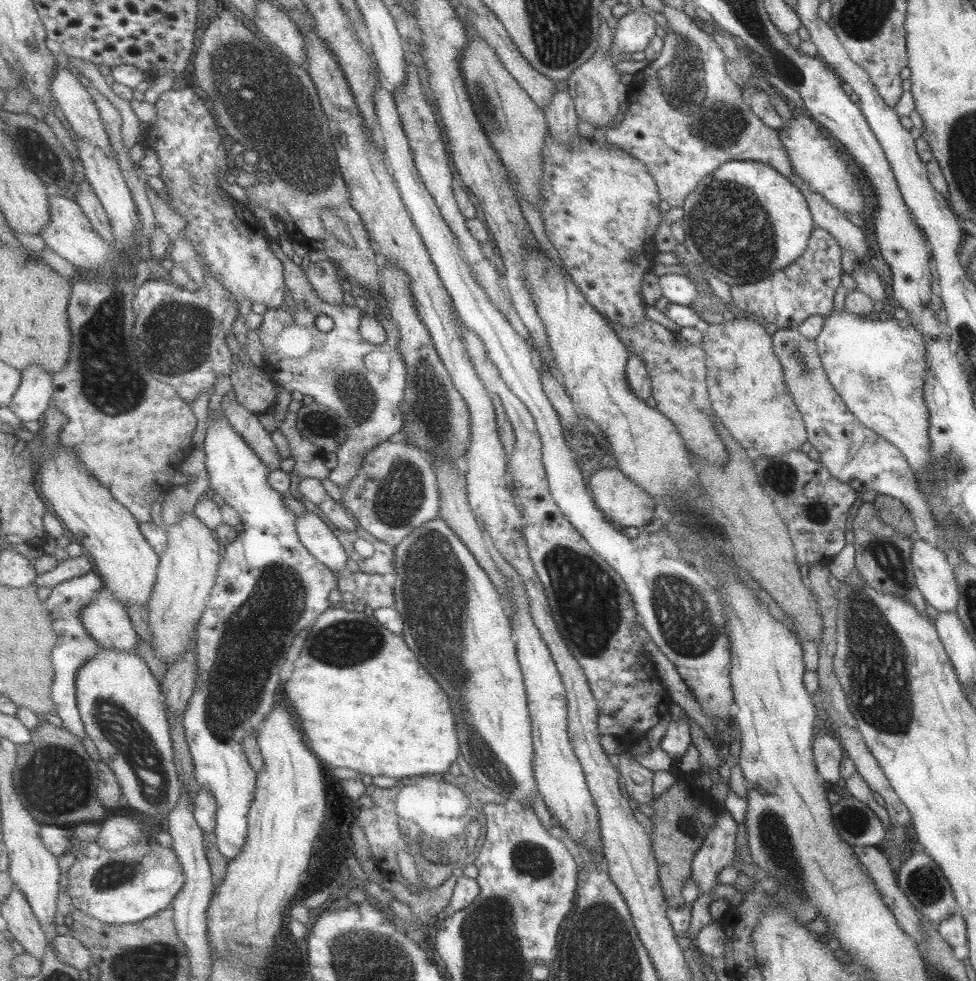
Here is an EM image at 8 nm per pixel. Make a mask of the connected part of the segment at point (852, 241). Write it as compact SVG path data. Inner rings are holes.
M663 4L661 14L667 21L667 31L665 31L666 37L662 41L661 53L659 53L659 57L649 62L647 67L642 68L634 75L633 80L629 83L630 95L628 96L628 100L626 102L627 109L623 112L623 120L617 128L611 129L607 126L602 131L605 140L609 143L619 145L622 150L630 153L630 156L633 156L637 160L641 160L642 163L646 165L647 171L649 171L650 175L653 176L660 200L667 202L670 207L680 208L680 206L684 203L685 197L692 190L695 190L695 184L697 184L705 175L711 174L711 172L713 172L720 164L723 164L728 160L754 160L755 162L766 164L767 166L774 168L775 172L778 172L781 176L786 176L800 190L800 193L803 195L803 198L807 203L813 222L816 226L827 230L827 232L831 234L831 236L833 236L833 238L835 238L835 240L839 243L839 246L842 249L848 249L853 252L853 254L855 254L855 263L865 261L867 259L865 253L869 251L869 248L865 245L865 241L868 237L863 233L863 230L856 225L853 225L840 210L837 210L837 208L829 205L827 201L823 200L822 196L819 195L817 191L813 191L811 187L808 187L807 183L804 183L800 179L799 175L796 175L792 171L791 163L788 160L787 151L782 145L777 131L775 129L768 128L761 120L759 120L757 116L753 115L748 103L745 101L743 102L743 99L741 98L742 89L737 88L737 85L726 75L724 67L725 62L727 62L727 58L713 41L710 31L706 27L703 28L701 24L698 23L696 18L690 18L689 16L686 16L683 11L671 8L668 5Z

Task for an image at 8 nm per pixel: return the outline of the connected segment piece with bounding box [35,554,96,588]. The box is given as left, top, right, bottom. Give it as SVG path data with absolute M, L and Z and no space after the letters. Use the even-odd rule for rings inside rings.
M83 554L78 557L69 557L59 562L53 569L39 574L35 580L35 584L41 586L54 586L54 588L62 582L79 576L85 576L88 572L95 570L96 564L88 556Z

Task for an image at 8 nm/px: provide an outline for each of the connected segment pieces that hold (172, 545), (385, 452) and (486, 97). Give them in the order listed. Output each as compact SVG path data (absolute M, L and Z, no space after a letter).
M194 511L184 514L181 521L175 526L167 527L169 536L168 549L160 555L160 567L158 568L158 582L149 600L148 612L150 613L150 627L153 631L154 649L158 657L166 662L168 673L161 684L163 699L168 712L184 716L197 686L197 634L203 613L210 604L211 593L218 583L221 559L225 555L225 546L218 540L217 534L199 518Z
M387 441L378 444L377 448L368 451L365 463L359 469L359 475L342 490L341 504L351 516L355 517L357 526L375 539L394 547L402 544L404 539L413 535L413 532L442 514L442 493L439 492L439 480L434 466L431 466L429 456L413 444L414 442L408 441L399 443Z
M470 33L471 42L467 46L467 52L463 52L462 75L466 79L466 87L470 92L475 110L479 116L479 121L486 130L487 138L494 145L498 155L502 157L502 163L506 166L510 178L514 180L514 190L518 198L524 198L530 204L534 205L541 216L543 216L542 202L542 182L544 182L544 148L546 147L546 135L549 135L550 126L548 125L545 110L536 104L526 89L519 84L519 81L507 70L500 58L497 56L497 50L487 44L485 38L479 33Z

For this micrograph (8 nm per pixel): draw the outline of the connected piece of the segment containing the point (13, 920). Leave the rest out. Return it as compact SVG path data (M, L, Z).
M16 884L6 902L2 904L1 914L7 921L7 932L13 941L21 945L25 953L43 961L50 940L47 940L47 933L30 901L18 890Z

